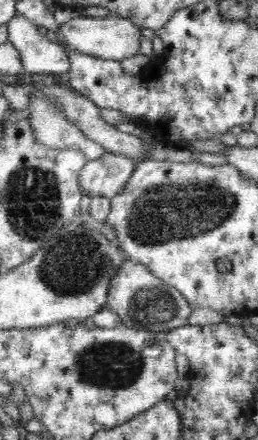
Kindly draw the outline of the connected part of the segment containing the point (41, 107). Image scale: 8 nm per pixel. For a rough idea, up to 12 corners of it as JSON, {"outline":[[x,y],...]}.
{"outline":[[28,94],[36,140],[49,148],[83,148],[88,160],[105,149],[86,139],[44,97]]}

